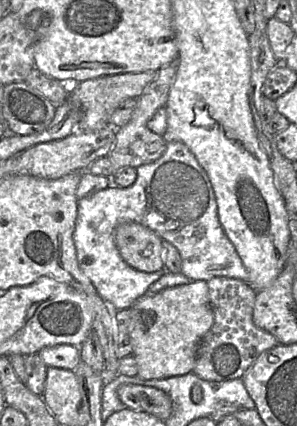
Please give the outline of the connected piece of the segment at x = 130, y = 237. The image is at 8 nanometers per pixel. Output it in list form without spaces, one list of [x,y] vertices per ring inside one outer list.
[[[125,222],[114,232],[116,247],[122,259],[141,272],[164,269],[162,239],[152,230],[135,222]]]

